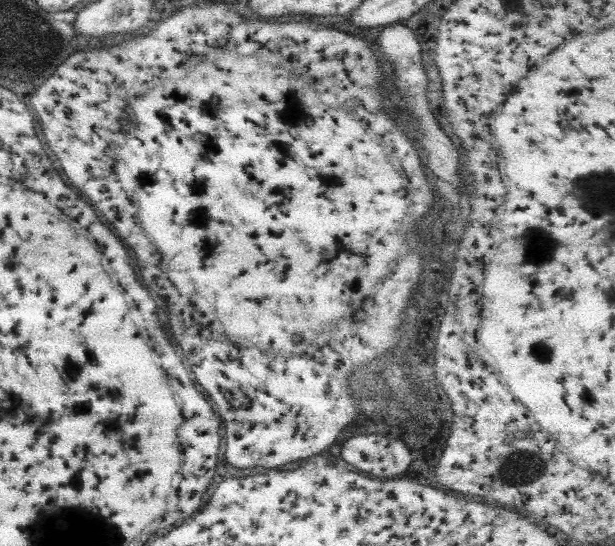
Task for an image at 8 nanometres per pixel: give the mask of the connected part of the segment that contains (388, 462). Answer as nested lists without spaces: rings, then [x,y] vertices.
[[[380,434],[354,436],[346,440],[340,458],[364,472],[372,472],[374,476],[382,478],[400,476],[412,464],[410,450],[404,446],[404,442]]]

